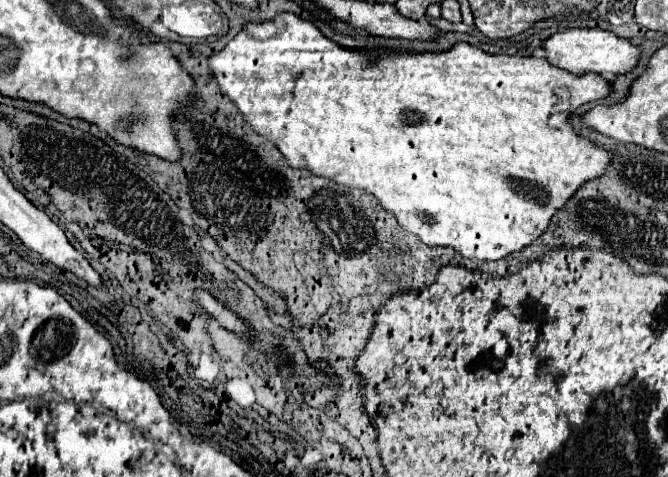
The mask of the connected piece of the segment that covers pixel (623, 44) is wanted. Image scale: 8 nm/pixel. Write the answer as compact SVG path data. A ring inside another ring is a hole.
M568 28L564 32L558 32L550 36L544 46L548 52L548 62L558 68L568 68L572 74L586 74L594 72L600 76L610 74L628 74L638 66L640 60L640 48L634 46L630 40L614 36L612 32L598 30L598 28Z

